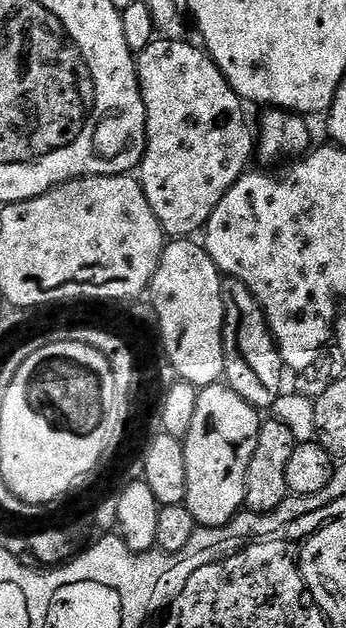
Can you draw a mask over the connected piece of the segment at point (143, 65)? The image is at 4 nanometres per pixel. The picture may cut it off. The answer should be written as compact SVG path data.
M162 38L151 42L149 48L145 48L137 55L139 91L147 113L147 150L143 153L143 160L137 167L137 177L149 200L149 208L153 208L164 235L171 240L187 240L195 236L195 233L198 235L206 227L209 216L213 216L213 212L217 208L217 204L221 204L225 192L229 192L229 188L233 188L233 184L242 174L248 173L249 167L252 165L252 163L250 164L251 158L253 162L253 130L252 127L251 130L247 127L247 118L243 115L243 109L245 109L243 99L227 82L225 75L219 71L219 65L211 59L206 49L200 48L198 45L195 47L191 42L178 42L175 38Z

